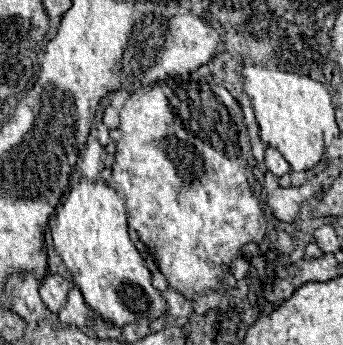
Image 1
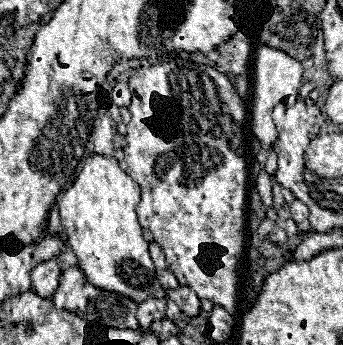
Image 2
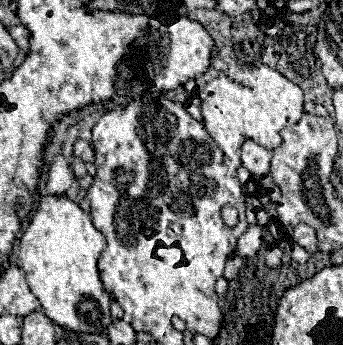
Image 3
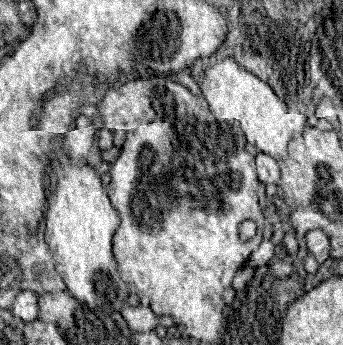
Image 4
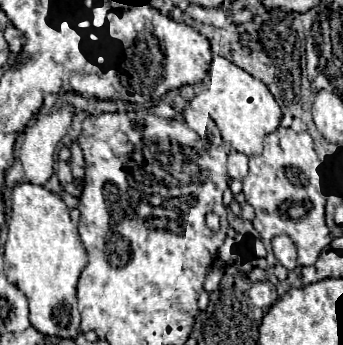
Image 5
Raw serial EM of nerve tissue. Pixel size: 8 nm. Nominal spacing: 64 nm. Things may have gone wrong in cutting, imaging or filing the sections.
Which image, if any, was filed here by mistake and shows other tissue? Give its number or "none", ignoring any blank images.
none

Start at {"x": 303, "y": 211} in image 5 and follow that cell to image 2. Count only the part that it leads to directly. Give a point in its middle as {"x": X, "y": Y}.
{"x": 295, "y": 127}

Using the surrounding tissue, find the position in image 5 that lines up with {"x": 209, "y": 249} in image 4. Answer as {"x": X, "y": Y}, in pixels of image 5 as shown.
{"x": 169, "y": 274}

